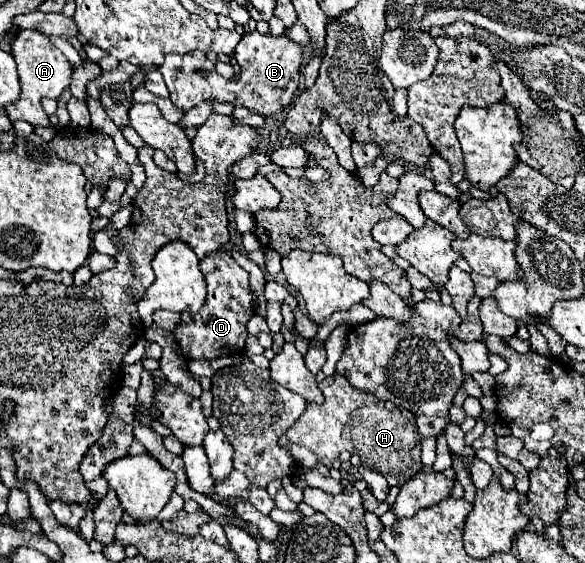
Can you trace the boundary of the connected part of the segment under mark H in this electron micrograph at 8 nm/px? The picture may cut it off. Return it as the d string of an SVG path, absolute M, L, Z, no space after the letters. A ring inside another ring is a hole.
M340 374L324 378L318 388L324 394L324 404L306 406L306 412L286 432L286 438L292 444L306 446L328 468L332 468L332 460L338 458L344 450L358 454L362 466L386 476L388 488L402 486L422 470L420 436L414 426L414 416L408 410L352 388L348 378Z

